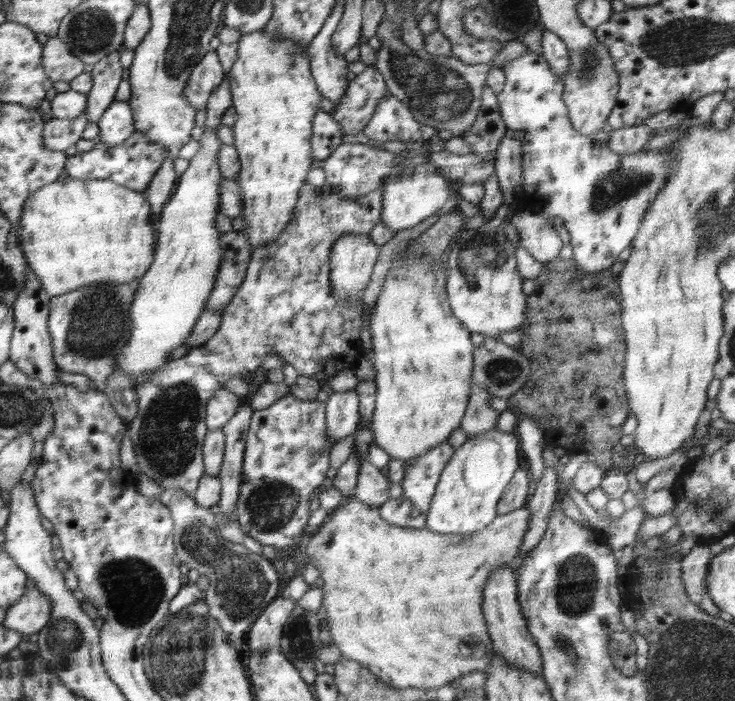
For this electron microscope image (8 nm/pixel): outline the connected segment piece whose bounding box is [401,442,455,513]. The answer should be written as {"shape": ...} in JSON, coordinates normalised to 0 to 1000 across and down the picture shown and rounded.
{"shape":[[[601,631],[585,639],[580,648],[550,659],[551,679],[547,685],[548,705],[576,732],[582,730],[600,675],[619,645],[619,639]]]}

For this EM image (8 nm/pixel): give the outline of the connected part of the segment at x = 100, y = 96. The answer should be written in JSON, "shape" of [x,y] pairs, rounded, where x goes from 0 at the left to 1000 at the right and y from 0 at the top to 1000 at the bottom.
{"shape":[[[163,61],[161,70],[152,73],[152,77],[135,86],[122,106],[127,111],[127,121],[118,134],[117,165],[120,175],[131,175],[144,158],[147,150],[155,144],[161,120],[166,117],[166,91],[163,90],[163,74],[170,66]]]}

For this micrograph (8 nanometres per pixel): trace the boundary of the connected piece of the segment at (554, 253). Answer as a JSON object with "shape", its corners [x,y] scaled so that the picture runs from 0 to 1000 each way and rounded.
{"shape":[[[701,302],[694,315],[703,325],[707,348],[727,371],[744,377],[746,372],[759,369],[766,350],[751,317],[720,302]]]}

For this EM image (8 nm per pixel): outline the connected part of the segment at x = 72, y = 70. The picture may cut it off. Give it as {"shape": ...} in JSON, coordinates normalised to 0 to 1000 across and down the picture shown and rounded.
{"shape":[[[68,51],[57,74],[57,93],[63,97],[63,107],[73,117],[95,117],[114,103],[114,90],[109,81],[95,76],[90,61],[79,51]]]}

